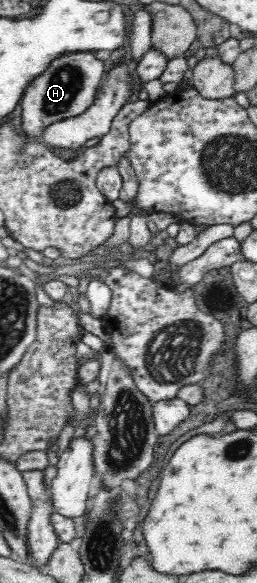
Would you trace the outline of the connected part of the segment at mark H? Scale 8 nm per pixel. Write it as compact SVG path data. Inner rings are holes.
M77 52L63 54L24 91L21 98L23 144L37 142L44 136L45 130L53 123L63 119L76 118L95 101L105 67L95 58L95 52Z

